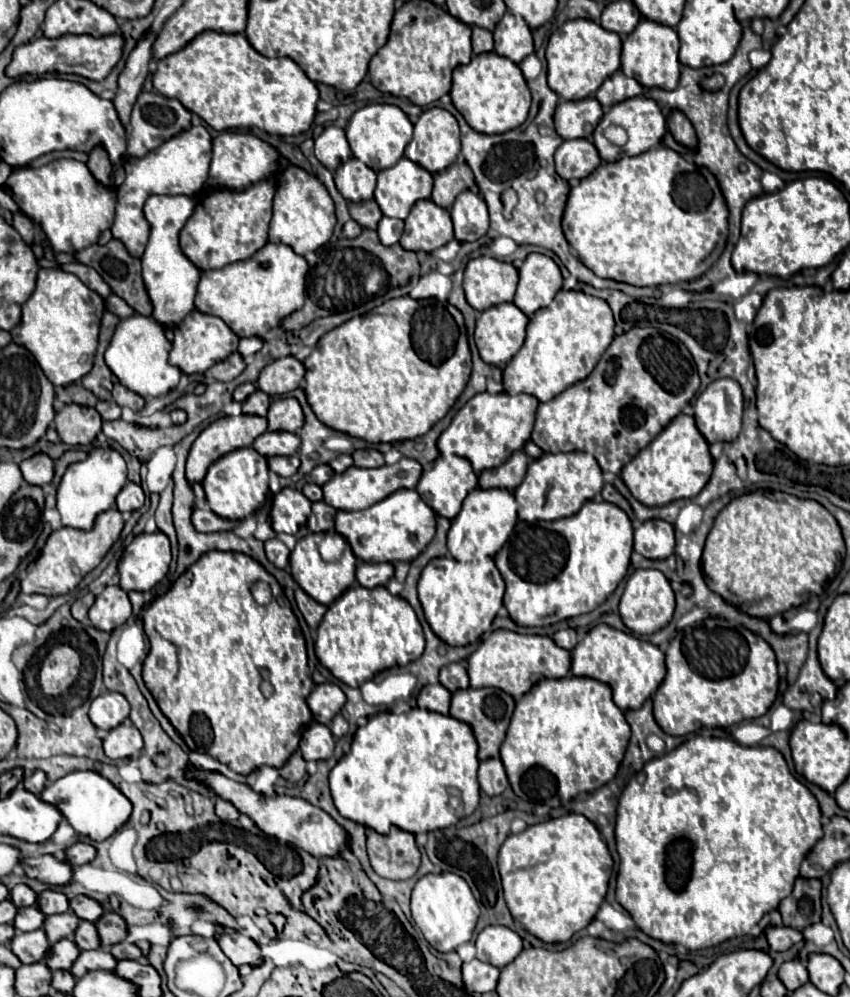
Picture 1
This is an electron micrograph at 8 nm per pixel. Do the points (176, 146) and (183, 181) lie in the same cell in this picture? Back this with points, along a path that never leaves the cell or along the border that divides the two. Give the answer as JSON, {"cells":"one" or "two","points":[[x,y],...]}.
{"cells":"one","points":[[182,164]]}

